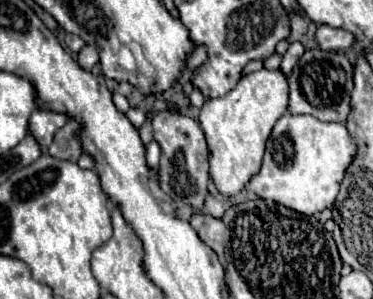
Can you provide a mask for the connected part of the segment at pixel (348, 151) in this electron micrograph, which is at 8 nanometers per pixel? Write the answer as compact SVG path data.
M284 114L266 144L266 154L264 154L264 164L262 170L250 180L248 188L252 192L256 192L262 200L274 200L290 210L296 210L300 214L312 216L324 208L332 208L340 190L340 182L348 170L348 166L352 164L356 156L356 142L354 138L348 134L344 124L338 122L322 122L314 116L294 116L294 114Z

